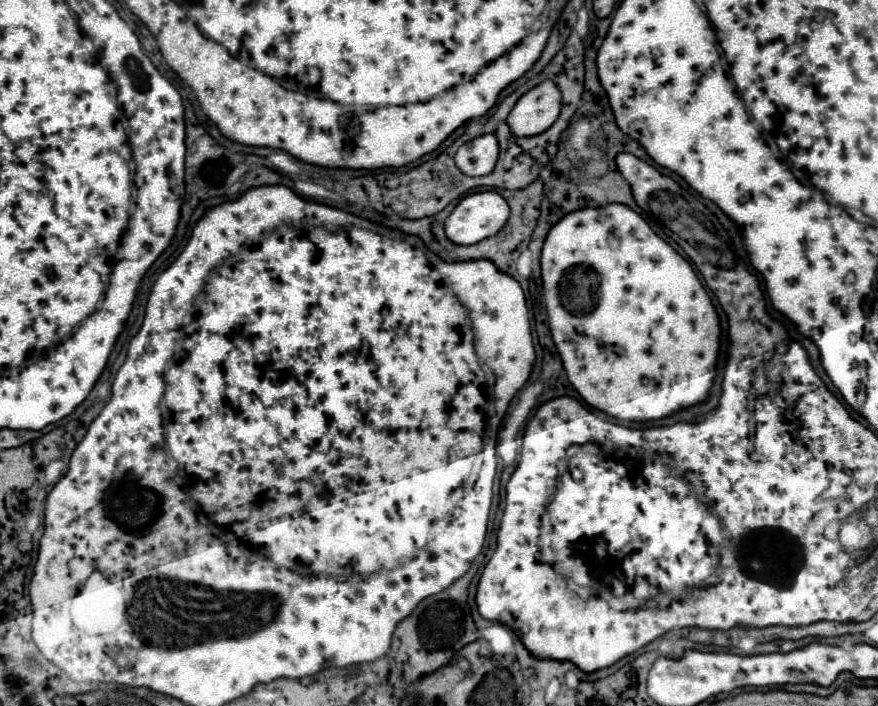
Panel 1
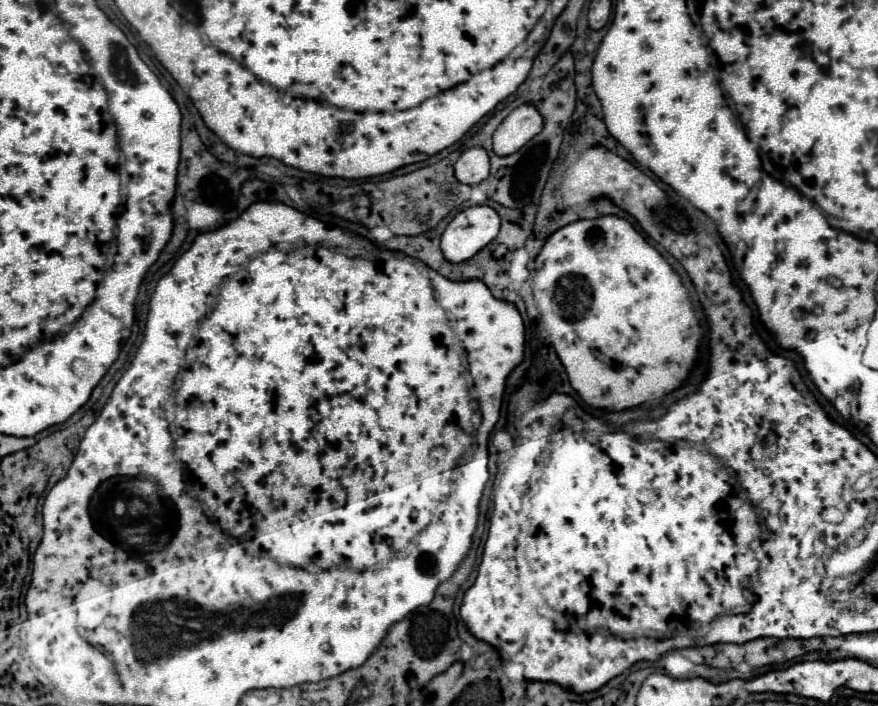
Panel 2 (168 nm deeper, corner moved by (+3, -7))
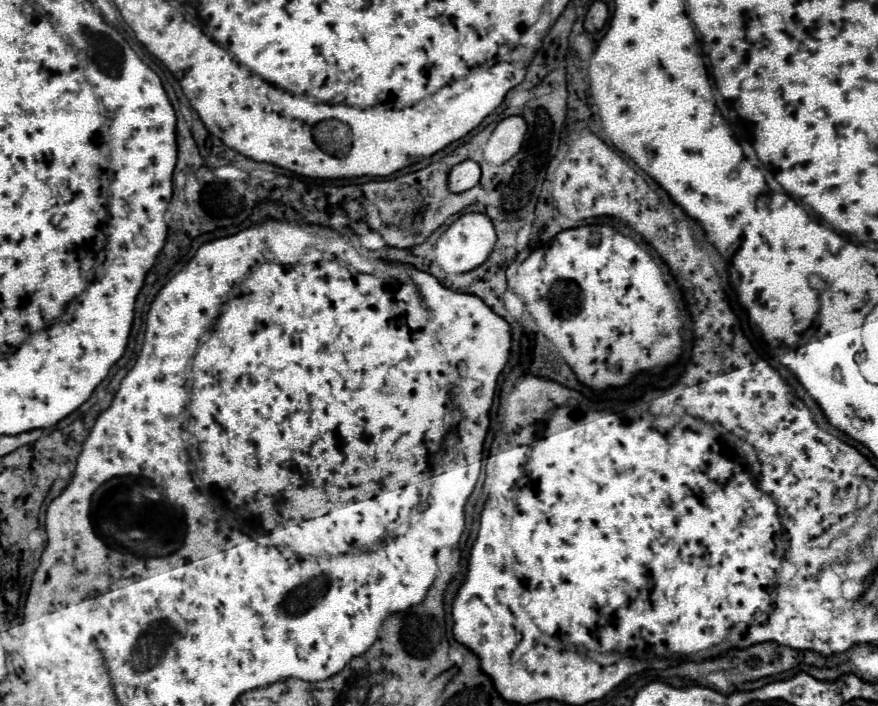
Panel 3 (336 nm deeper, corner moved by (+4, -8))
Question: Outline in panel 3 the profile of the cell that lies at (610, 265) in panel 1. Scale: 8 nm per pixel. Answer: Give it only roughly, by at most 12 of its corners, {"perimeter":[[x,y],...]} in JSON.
{"perimeter":[[604,224],[562,230],[514,292],[602,392],[684,346],[662,264]]}

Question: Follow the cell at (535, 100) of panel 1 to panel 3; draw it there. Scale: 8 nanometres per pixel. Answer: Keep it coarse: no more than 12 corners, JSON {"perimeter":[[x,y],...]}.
{"perimeter":[[508,116],[484,148],[486,162],[498,166],[520,150],[528,124]]}

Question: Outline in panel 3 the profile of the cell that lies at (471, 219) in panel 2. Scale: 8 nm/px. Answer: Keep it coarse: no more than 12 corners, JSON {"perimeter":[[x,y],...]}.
{"perimeter":[[462,214],[438,238],[448,274],[488,258],[496,230],[486,214]]}

